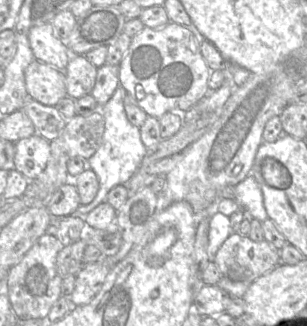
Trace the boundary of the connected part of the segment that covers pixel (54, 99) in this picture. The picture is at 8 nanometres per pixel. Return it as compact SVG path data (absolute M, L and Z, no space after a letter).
M34 59L24 76L29 98L43 105L55 106L67 96L64 71Z

